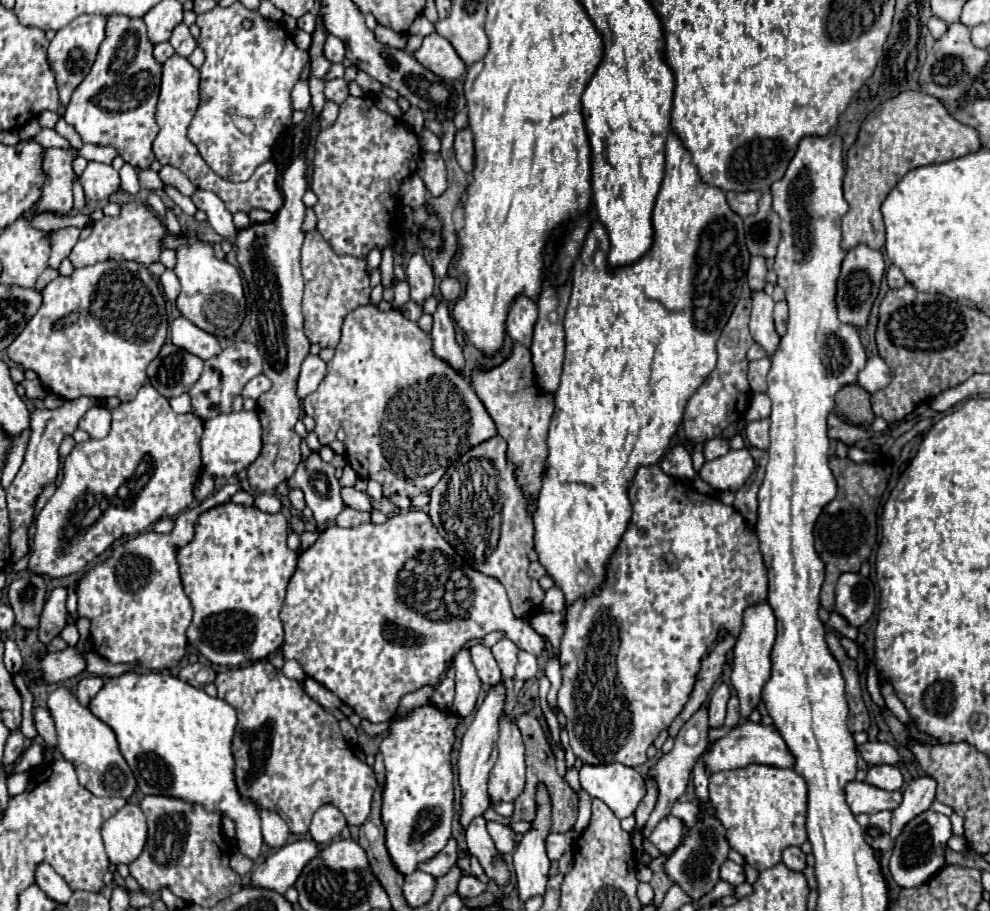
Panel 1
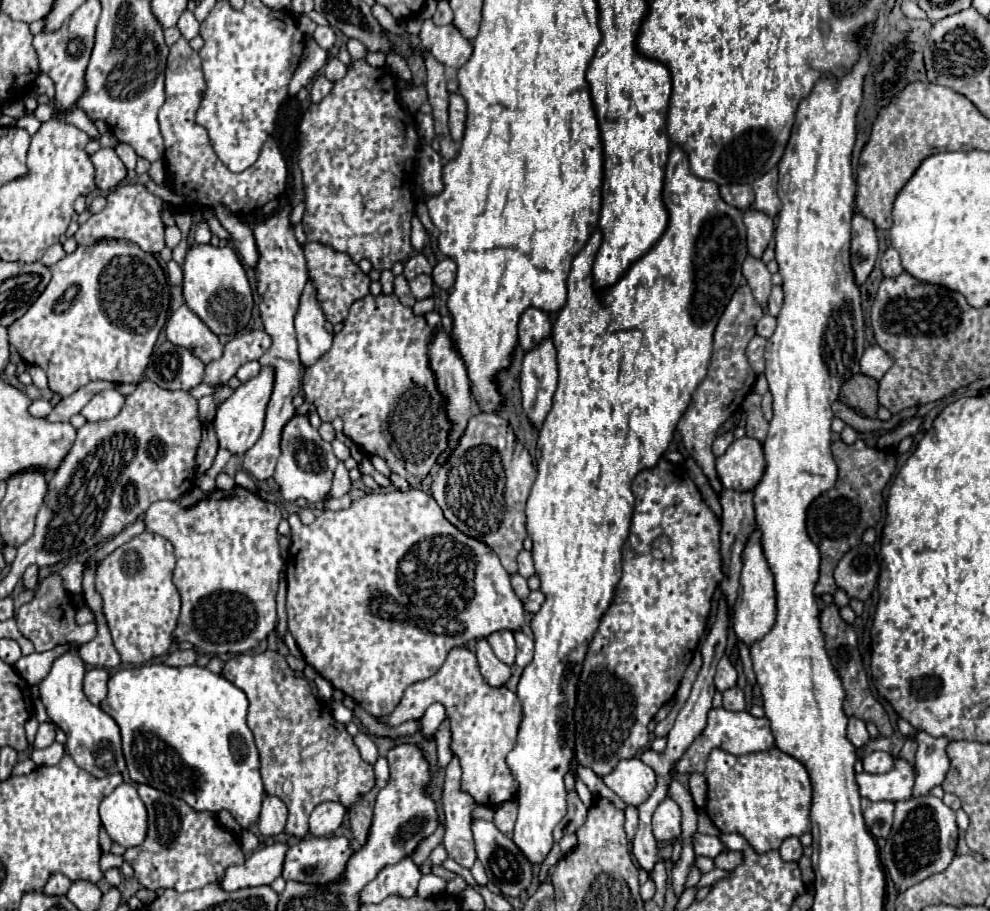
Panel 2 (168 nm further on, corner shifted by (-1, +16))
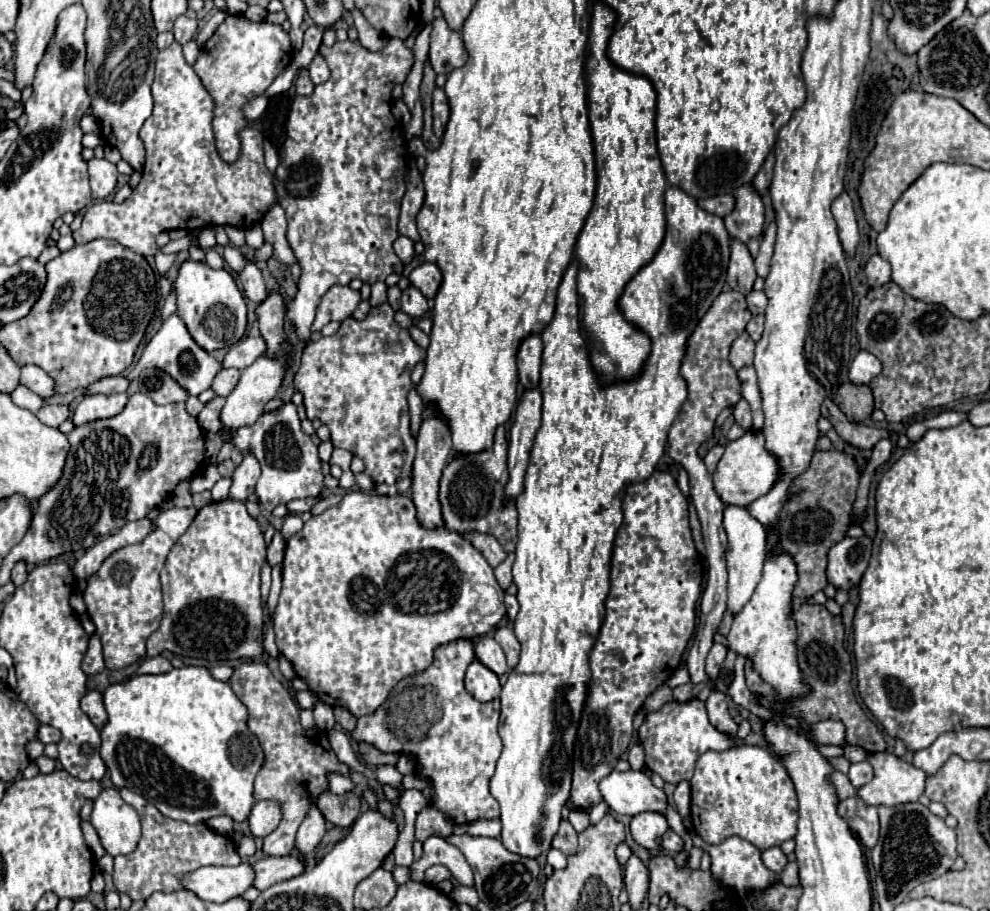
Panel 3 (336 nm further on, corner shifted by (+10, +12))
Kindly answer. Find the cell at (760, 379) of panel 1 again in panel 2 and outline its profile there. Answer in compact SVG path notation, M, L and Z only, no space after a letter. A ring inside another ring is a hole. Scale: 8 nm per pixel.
M753 336L751 342L749 342L749 346L747 346L747 360L749 360L749 364L751 364L751 368L755 372L763 372L763 368L765 368L765 360L763 360L765 342L767 340L761 338L761 336Z

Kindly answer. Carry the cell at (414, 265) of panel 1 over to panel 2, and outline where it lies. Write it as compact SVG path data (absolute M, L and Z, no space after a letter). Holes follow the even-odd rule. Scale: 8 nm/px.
M419 274L417 278L413 278L409 282L409 286L411 286L411 292L417 300L425 300L425 298L433 296L433 280L427 274Z

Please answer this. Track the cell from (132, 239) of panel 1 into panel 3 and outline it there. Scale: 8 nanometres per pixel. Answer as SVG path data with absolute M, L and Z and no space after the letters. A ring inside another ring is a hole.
M178 42L158 52L152 96L152 116L140 130L140 138L146 146L146 164L140 184L132 190L130 198L120 204L100 200L88 206L82 226L72 232L76 244L110 238L140 256L154 256L158 252L156 236L160 232L228 224L250 228L260 222L270 204L276 202L272 176L264 164L264 136L258 128L240 132L242 154L234 164L220 160L210 126L214 102L194 68L184 60Z

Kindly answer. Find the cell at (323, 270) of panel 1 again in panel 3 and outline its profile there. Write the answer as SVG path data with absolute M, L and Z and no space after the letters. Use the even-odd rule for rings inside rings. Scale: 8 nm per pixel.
M332 286L320 300L312 330L322 330L328 322L346 320L358 306L360 292L350 286Z

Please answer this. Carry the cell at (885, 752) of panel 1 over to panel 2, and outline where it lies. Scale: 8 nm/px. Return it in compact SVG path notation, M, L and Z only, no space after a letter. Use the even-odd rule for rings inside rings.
M851 716L849 718L849 724L847 724L847 740L855 746L855 748L861 748L869 742L869 734L867 734L867 726L863 720Z

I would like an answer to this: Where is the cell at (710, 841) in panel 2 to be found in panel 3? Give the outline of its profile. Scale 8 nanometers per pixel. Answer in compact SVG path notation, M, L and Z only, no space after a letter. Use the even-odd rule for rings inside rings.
M668 830L664 836L662 836L662 848L666 852L682 852L684 850L684 840L674 832L674 830Z

